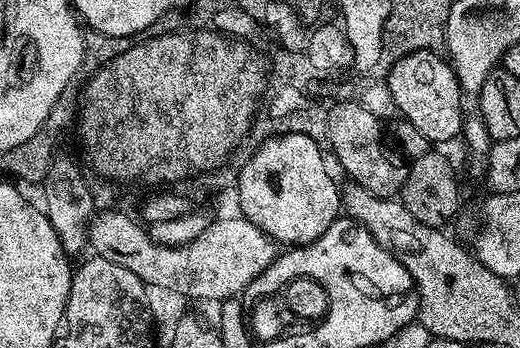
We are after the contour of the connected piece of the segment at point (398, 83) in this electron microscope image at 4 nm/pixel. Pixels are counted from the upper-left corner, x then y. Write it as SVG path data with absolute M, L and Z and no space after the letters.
M437 50L413 51L408 53L403 59L398 60L389 68L390 75L385 76L386 84L392 89L392 97L396 97L396 105L398 106L401 118L407 119L420 134L426 139L431 139L431 144L442 145L438 143L446 143L449 139L454 139L463 134L464 131L464 114L462 115L462 102L464 96L458 78L454 72L453 66L441 54L438 56Z

